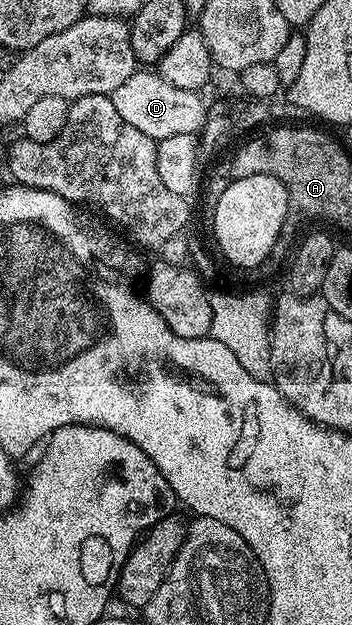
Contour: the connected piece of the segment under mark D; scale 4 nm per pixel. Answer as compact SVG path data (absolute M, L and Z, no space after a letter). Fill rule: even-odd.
M156 71L132 73L130 79L126 79L126 83L122 83L122 87L115 89L110 96L114 107L118 107L118 115L122 115L122 119L126 119L130 127L138 127L142 135L150 135L157 142L172 135L199 134L204 128L204 120L208 117L208 105L200 98L199 92L182 91L182 87L174 87L174 83L166 83L166 79L162 79Z

